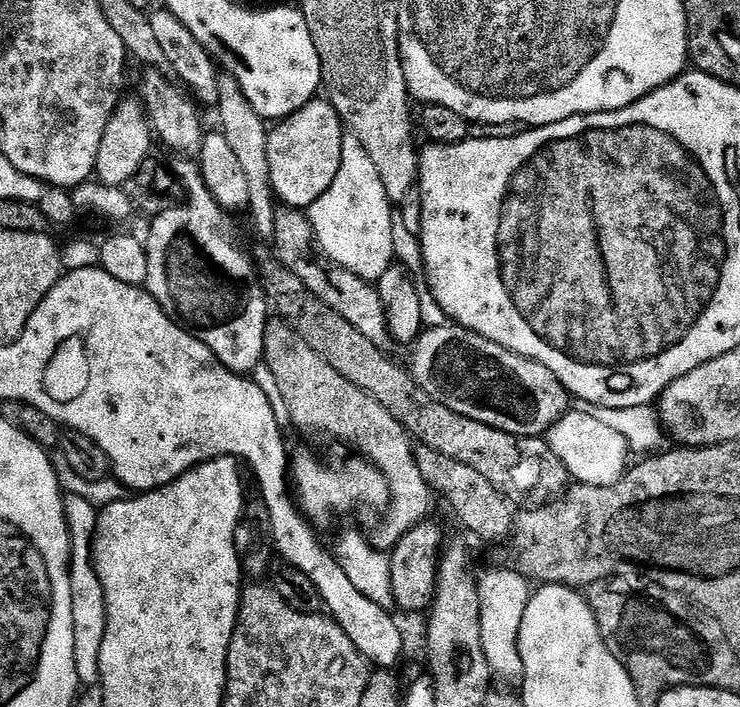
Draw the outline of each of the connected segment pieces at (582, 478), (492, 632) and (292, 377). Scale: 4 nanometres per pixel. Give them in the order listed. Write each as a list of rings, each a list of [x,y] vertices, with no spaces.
[[[565,412],[561,420],[547,432],[546,439],[552,453],[563,462],[569,477],[577,485],[605,488],[617,484],[628,471],[630,449],[622,434],[618,434],[618,430],[606,426],[606,422],[602,422],[599,415],[588,412]]]
[[[505,568],[505,570],[496,570],[485,577],[482,576],[478,583],[480,585],[480,637],[482,638],[482,650],[486,654],[488,664],[492,668],[493,673],[499,679],[501,676],[504,680],[519,681],[523,668],[520,662],[518,634],[521,630],[522,616],[525,613],[528,599],[532,593],[530,582],[511,568]]]
[[[269,323],[264,335],[264,359],[255,369],[254,379],[273,405],[283,415],[284,412],[288,415],[294,427],[312,436],[329,436],[340,444],[349,444],[356,451],[353,453],[359,454],[388,479],[388,513],[377,526],[376,533],[370,536],[373,549],[391,553],[407,532],[429,519],[428,507],[434,496],[419,469],[418,456],[412,453],[413,441],[408,431],[374,397],[358,390],[354,382],[346,382],[330,362],[314,354],[287,323]]]

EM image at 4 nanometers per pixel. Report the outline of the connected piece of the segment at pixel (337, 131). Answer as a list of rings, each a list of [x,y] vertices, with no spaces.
[[[317,98],[300,108],[294,115],[279,121],[273,128],[267,133],[267,160],[274,195],[289,208],[306,210],[333,185],[334,178],[341,168],[342,154],[346,151],[343,120],[331,101]]]

